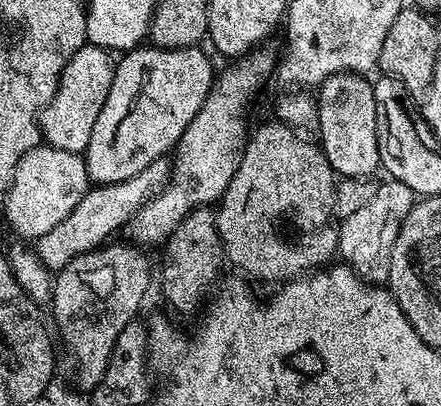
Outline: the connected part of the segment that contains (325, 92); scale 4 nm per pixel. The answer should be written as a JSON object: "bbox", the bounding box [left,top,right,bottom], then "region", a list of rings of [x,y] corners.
{"bbox":[316,72,379,178],"region":[[[342,72],[328,77],[316,92],[318,102],[317,135],[322,135],[320,147],[326,160],[334,167],[335,173],[342,178],[369,178],[374,171],[379,171],[378,127],[376,126],[376,98],[373,83],[365,75],[355,72]]]}

